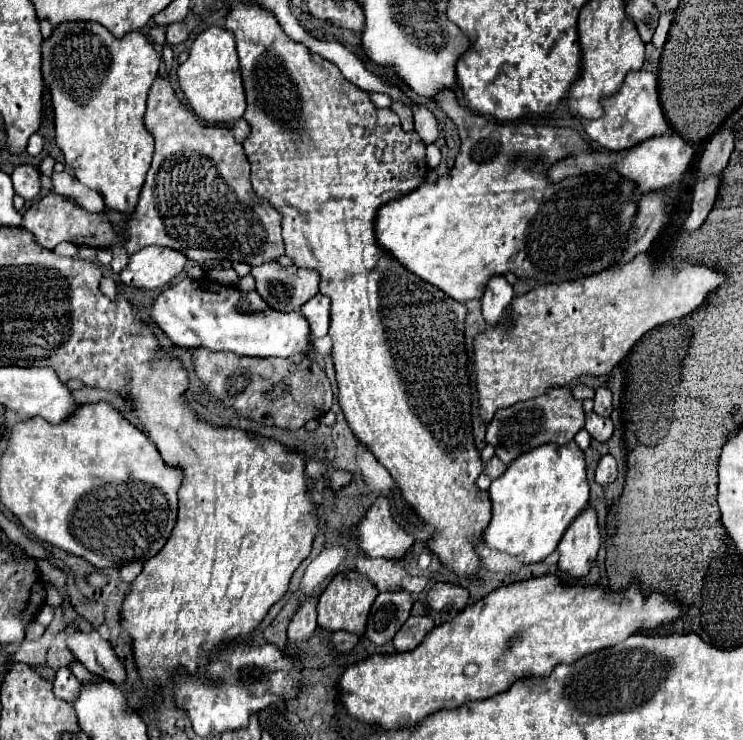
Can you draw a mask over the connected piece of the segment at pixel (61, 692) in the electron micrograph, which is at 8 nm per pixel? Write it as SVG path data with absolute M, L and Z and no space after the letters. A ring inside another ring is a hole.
M58 668L56 676L54 676L54 694L62 700L74 700L76 692L78 692L80 682L76 680L76 676L68 670L68 668Z

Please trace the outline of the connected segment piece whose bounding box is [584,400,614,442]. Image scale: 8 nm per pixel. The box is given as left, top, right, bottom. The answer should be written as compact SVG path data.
M584 400L584 414L586 414L586 430L592 438L600 440L600 442L606 442L612 432L614 432L614 424L610 418L604 418L604 416L598 416L594 414L592 410L592 400Z

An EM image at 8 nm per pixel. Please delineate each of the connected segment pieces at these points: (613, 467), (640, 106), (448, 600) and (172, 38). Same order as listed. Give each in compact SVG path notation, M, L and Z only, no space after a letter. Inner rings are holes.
M604 454L600 458L600 462L598 462L598 468L596 468L596 482L604 486L604 484L614 482L616 476L618 476L618 464L616 464L614 456L612 454Z
M638 70L638 72L630 72L622 84L622 88L604 100L604 116L598 120L584 120L584 130L586 134L602 148L618 152L618 150L626 150L632 148L644 140L656 138L656 136L664 136L670 126L662 114L660 102L658 102L658 88L656 88L656 74L654 72L646 72L646 70Z
M436 584L428 592L428 606L432 610L452 608L454 602L456 602L456 610L462 610L468 602L468 590L452 584Z
M182 22L170 24L170 26L166 28L166 40L168 40L168 44L174 44L174 46L184 44L184 42L188 40L188 32L186 32L184 24L182 24Z

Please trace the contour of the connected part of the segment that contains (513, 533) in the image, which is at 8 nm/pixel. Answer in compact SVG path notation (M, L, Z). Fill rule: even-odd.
M574 442L566 446L542 444L518 456L506 472L492 482L488 492L492 500L492 520L488 530L484 530L484 544L510 556L522 556L524 564L540 562L556 550L564 530L588 504L590 488L584 452Z

